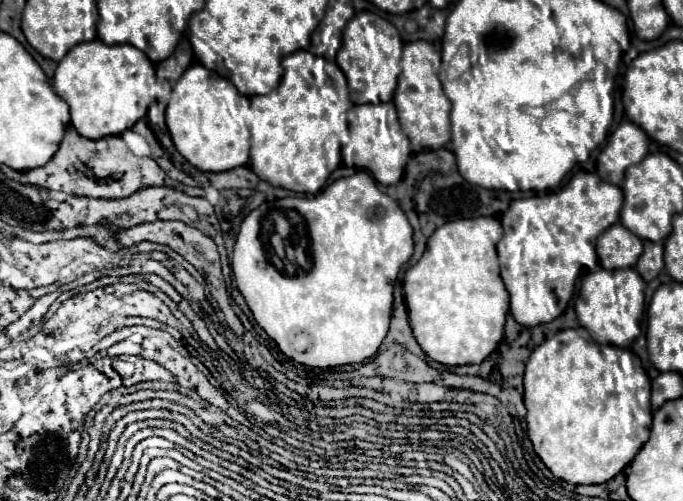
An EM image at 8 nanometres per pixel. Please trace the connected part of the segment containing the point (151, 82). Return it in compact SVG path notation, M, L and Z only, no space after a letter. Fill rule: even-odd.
M95 39L89 43L79 43L59 61L59 67L55 69L53 77L53 89L61 99L67 101L71 109L71 125L77 129L79 135L85 135L87 139L121 135L145 117L149 103L155 99L155 65L143 51L133 45L105 45L103 41Z

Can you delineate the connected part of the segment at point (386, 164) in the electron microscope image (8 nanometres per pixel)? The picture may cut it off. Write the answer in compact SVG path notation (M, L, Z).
M393 102L379 105L353 105L349 115L349 143L342 147L342 162L347 167L369 171L381 185L397 185L411 157L411 145L401 131Z

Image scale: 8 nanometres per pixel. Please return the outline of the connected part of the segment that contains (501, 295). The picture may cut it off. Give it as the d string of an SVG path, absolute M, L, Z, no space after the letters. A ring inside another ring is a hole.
M495 217L445 223L429 237L421 261L405 273L403 291L413 335L433 361L481 363L499 345L509 311L509 293L501 281L495 251L501 235L501 223Z

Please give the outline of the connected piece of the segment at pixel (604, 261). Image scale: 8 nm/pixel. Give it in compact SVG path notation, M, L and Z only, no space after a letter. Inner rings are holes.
M621 223L611 225L597 241L597 255L603 269L635 267L643 251L643 241Z

